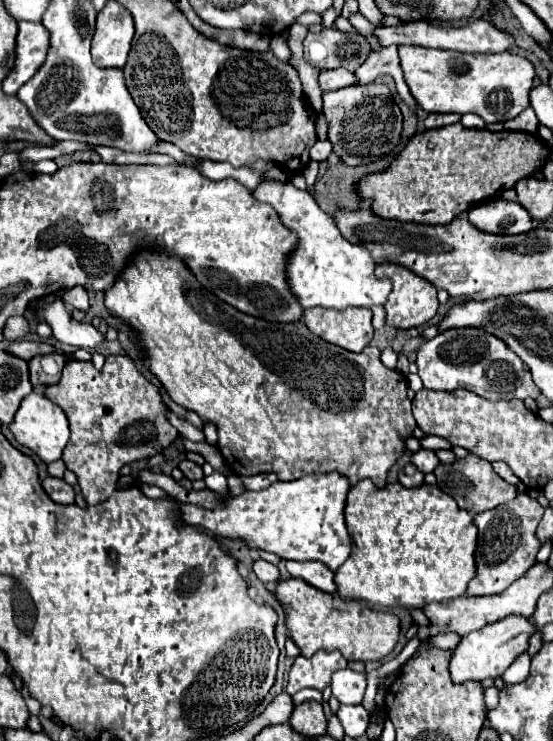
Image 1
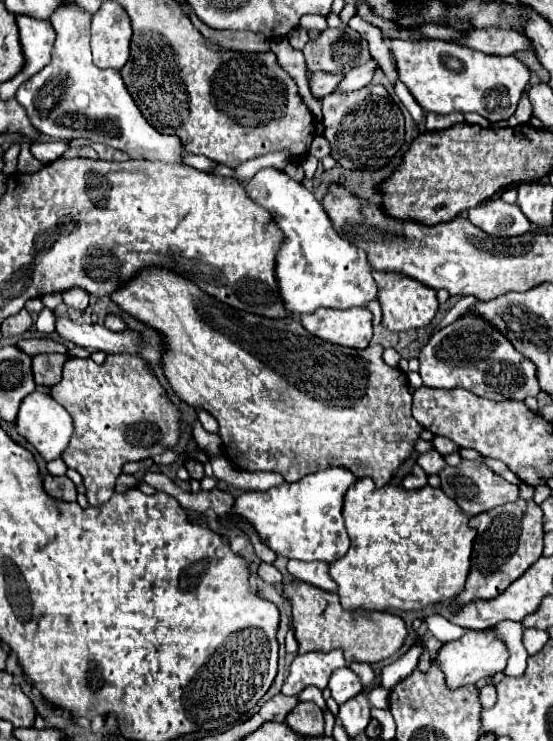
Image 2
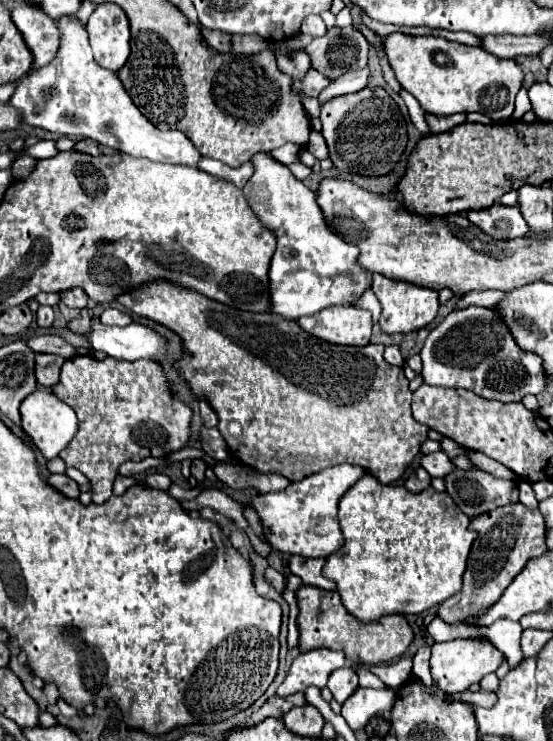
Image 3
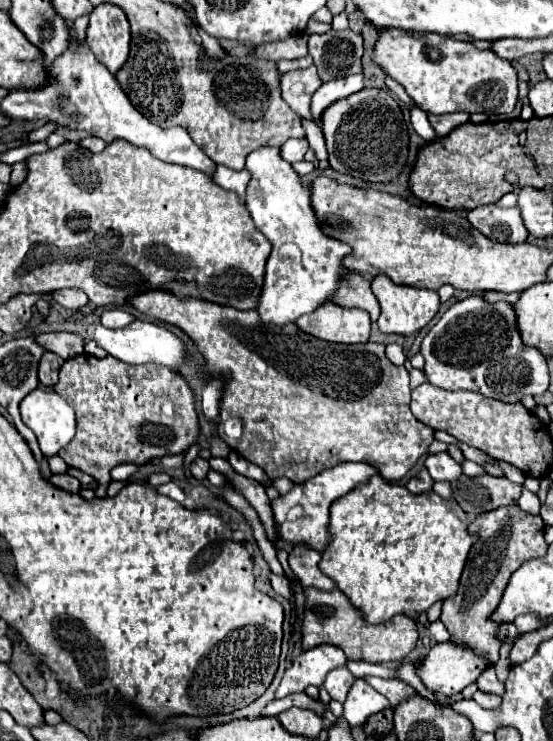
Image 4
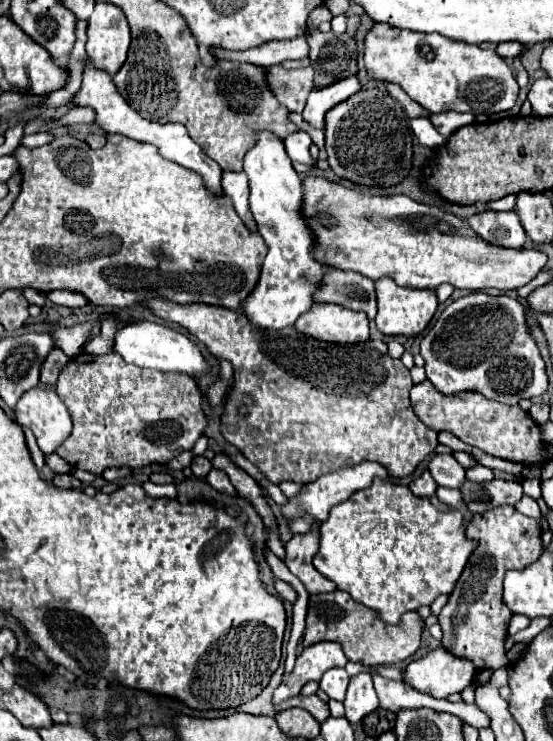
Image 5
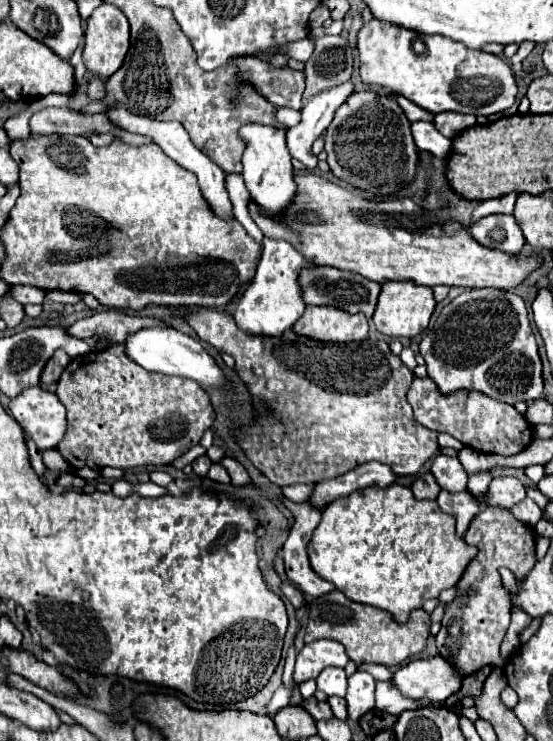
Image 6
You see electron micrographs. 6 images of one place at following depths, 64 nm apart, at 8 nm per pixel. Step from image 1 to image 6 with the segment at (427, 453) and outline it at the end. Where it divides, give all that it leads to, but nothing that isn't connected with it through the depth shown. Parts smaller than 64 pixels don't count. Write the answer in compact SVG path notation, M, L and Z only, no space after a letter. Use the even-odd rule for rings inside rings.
M438 454L432 462L432 474L434 474L438 486L448 492L464 492L466 490L468 474L456 456Z

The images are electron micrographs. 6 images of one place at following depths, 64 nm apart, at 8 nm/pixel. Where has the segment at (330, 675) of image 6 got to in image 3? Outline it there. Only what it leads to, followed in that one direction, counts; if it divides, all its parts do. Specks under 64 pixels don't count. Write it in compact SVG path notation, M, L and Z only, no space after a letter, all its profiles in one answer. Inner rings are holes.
M344 666L344 668L338 668L336 672L332 672L332 676L328 678L328 688L334 696L336 702L344 702L346 698L350 698L354 694L354 690L358 688L358 676L352 668Z

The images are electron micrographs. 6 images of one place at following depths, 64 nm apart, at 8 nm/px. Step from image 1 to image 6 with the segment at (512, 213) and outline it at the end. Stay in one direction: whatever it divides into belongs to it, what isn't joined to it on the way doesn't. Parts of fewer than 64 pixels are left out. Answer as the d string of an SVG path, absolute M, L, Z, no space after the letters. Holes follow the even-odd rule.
M490 214L470 226L472 236L486 248L500 248L504 252L520 252L526 244L522 230L512 214Z

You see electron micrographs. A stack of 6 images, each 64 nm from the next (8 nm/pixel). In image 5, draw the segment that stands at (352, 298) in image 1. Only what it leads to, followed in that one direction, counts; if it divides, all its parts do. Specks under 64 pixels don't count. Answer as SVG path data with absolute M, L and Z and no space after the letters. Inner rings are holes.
M258 132L258 142L244 156L244 172L250 178L250 212L258 226L258 234L268 244L262 266L262 278L254 292L244 300L242 310L258 328L286 328L314 304L314 290L320 288L324 276L324 260L312 256L316 236L302 216L302 180L292 168L282 140L272 132Z

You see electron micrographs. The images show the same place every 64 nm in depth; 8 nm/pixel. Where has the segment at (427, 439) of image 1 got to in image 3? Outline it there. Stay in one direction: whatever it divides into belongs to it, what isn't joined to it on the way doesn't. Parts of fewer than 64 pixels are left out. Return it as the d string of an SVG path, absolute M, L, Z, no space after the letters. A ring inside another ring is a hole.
M442 438L440 440L440 450L444 452L444 454L448 454L450 458L454 458L454 456L458 456L458 454L464 454L464 448L460 448L454 440L450 440L450 438Z

